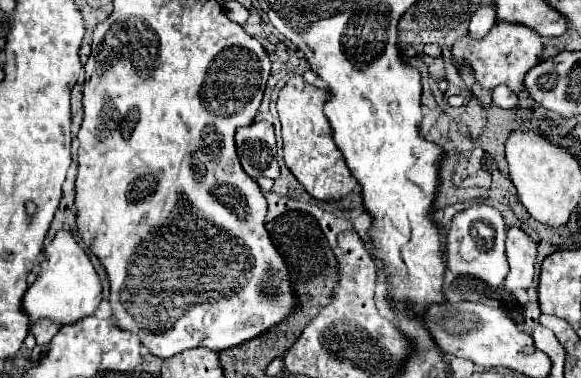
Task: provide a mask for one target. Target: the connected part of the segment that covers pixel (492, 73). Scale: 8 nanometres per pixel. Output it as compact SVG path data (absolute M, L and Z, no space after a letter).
M495 22L491 32L481 40L475 40L469 34L457 38L451 46L451 60L457 70L469 66L475 74L475 84L485 90L493 90L499 84L507 84L511 92L521 94L525 92L525 74L539 64L543 48L545 46L541 42L541 36L535 30L511 22Z

